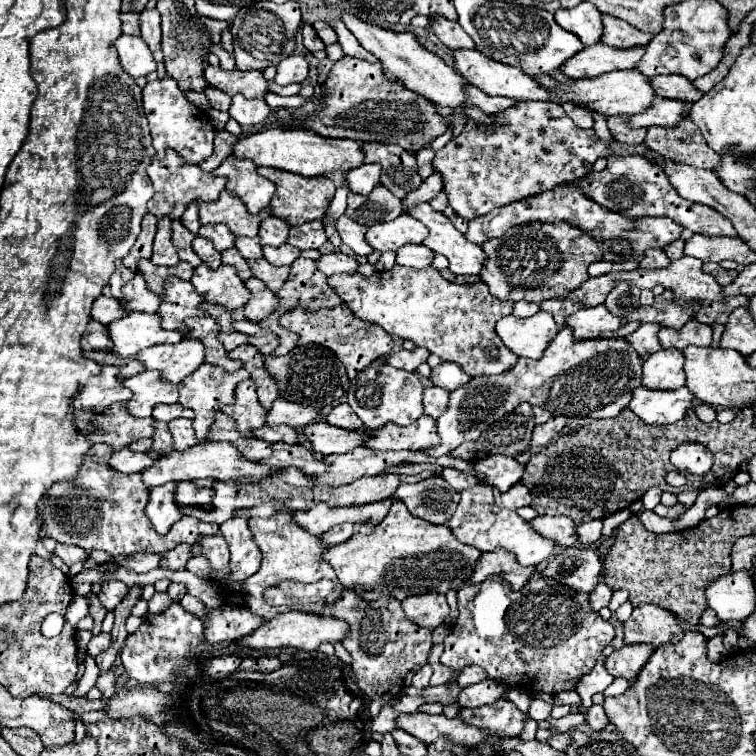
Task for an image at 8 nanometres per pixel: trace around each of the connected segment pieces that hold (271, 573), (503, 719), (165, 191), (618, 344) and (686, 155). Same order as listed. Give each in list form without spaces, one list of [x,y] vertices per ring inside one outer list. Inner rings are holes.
[[[276,514],[272,518],[250,518],[250,530],[252,536],[256,540],[256,544],[260,546],[264,558],[262,558],[262,566],[260,570],[250,576],[250,580],[244,580],[238,588],[236,584],[236,592],[240,590],[244,594],[244,604],[258,616],[262,616],[264,620],[274,618],[276,614],[282,614],[282,610],[276,610],[276,606],[270,606],[262,600],[262,592],[266,586],[272,586],[280,580],[298,580],[298,582],[318,582],[322,578],[330,578],[332,582],[336,582],[336,590],[332,592],[332,602],[336,602],[336,598],[340,598],[344,586],[340,586],[336,572],[328,566],[328,562],[324,562],[324,550],[328,550],[330,546],[324,546],[324,542],[320,542],[320,538],[304,532],[298,524],[292,522],[290,514]]]
[[[500,698],[494,704],[480,708],[460,708],[458,718],[462,718],[462,722],[488,730],[488,736],[492,738],[514,738],[520,736],[528,714],[518,710],[510,700]]]
[[[166,150],[164,156],[156,156],[148,168],[148,176],[156,188],[156,194],[148,202],[148,212],[152,212],[156,218],[170,216],[172,220],[178,220],[190,202],[194,202],[194,200],[212,202],[220,196],[220,192],[226,186],[226,178],[208,174],[208,172],[200,170],[200,166],[192,166],[192,164],[184,162],[184,158],[180,158],[180,154],[174,154],[174,150]]]
[[[564,326],[540,360],[520,358],[514,368],[498,376],[472,378],[466,386],[450,392],[450,404],[438,418],[438,434],[442,442],[426,452],[432,457],[440,457],[452,452],[462,442],[478,440],[484,426],[490,426],[502,414],[512,412],[520,402],[530,402],[532,406],[540,406],[566,418],[614,418],[628,406],[628,398],[632,398],[632,390],[638,386],[642,386],[642,358],[632,350],[632,344],[626,338],[576,342],[572,330]]]
[[[684,118],[674,128],[648,128],[644,144],[678,164],[690,164],[704,170],[714,170],[720,164],[720,156],[706,146],[700,130],[696,130],[690,118]]]

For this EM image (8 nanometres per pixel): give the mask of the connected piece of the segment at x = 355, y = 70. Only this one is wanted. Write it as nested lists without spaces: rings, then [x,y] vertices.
[[[344,56],[332,66],[324,84],[326,84],[326,90],[324,90],[326,108],[314,112],[302,124],[304,128],[314,130],[316,134],[330,136],[330,138],[350,138],[350,140],[358,140],[358,142],[378,140],[378,142],[398,144],[408,150],[420,150],[426,142],[430,142],[432,138],[440,136],[446,130],[444,118],[440,118],[440,114],[436,114],[432,102],[420,94],[412,94],[412,90],[400,86],[400,82],[390,82],[380,64],[370,64],[366,60]]]

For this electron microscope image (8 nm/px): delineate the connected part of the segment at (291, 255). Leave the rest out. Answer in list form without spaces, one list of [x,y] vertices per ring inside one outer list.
[[[288,242],[280,248],[264,246],[264,258],[274,266],[290,266],[298,256],[300,256],[300,250],[296,250],[294,246],[288,246]]]

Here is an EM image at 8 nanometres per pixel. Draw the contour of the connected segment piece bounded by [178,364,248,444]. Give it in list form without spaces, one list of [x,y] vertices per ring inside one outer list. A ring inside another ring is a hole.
[[[202,364],[196,372],[192,372],[188,378],[184,378],[180,382],[180,400],[178,402],[186,408],[192,408],[196,414],[194,416],[194,430],[196,430],[198,444],[208,440],[208,430],[212,428],[214,414],[218,412],[220,406],[234,402],[234,390],[246,378],[248,378],[248,370],[244,370],[244,368],[240,368],[236,372],[226,372],[226,370],[220,370],[220,366]]]

